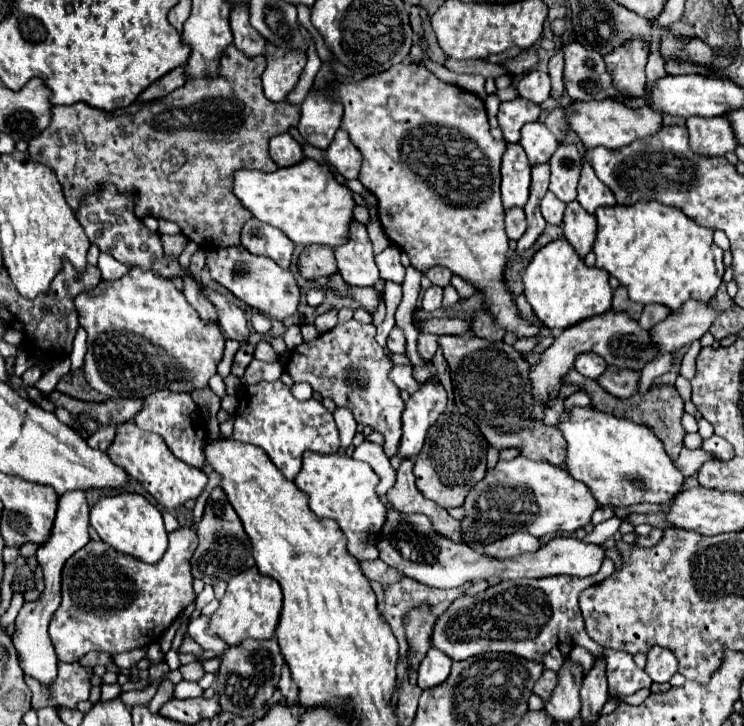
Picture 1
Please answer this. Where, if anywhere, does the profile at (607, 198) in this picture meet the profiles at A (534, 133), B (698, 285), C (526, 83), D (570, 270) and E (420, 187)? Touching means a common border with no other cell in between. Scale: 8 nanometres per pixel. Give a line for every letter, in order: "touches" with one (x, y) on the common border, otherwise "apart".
A: apart
B: touches (596, 211)
C: apart
D: apart
E: apart

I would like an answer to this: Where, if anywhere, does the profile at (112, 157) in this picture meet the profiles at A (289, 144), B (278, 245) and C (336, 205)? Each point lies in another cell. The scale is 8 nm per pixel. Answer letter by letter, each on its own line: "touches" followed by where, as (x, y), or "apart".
A: touches (268, 148)
B: touches (242, 229)
C: touches (235, 195)

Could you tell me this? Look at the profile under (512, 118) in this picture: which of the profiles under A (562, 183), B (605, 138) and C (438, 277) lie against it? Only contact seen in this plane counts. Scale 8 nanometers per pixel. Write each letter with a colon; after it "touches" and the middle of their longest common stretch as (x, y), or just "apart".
A: apart
B: apart
C: apart

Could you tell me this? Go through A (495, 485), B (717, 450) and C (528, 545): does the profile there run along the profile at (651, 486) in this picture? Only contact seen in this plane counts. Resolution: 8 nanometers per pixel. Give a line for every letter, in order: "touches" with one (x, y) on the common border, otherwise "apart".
A: touches (584, 486)
B: apart
C: apart

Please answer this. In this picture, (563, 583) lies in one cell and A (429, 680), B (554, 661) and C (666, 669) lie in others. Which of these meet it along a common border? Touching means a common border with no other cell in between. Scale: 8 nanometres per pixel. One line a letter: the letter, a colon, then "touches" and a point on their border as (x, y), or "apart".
A: touches (442, 652)
B: touches (547, 651)
C: touches (648, 675)

